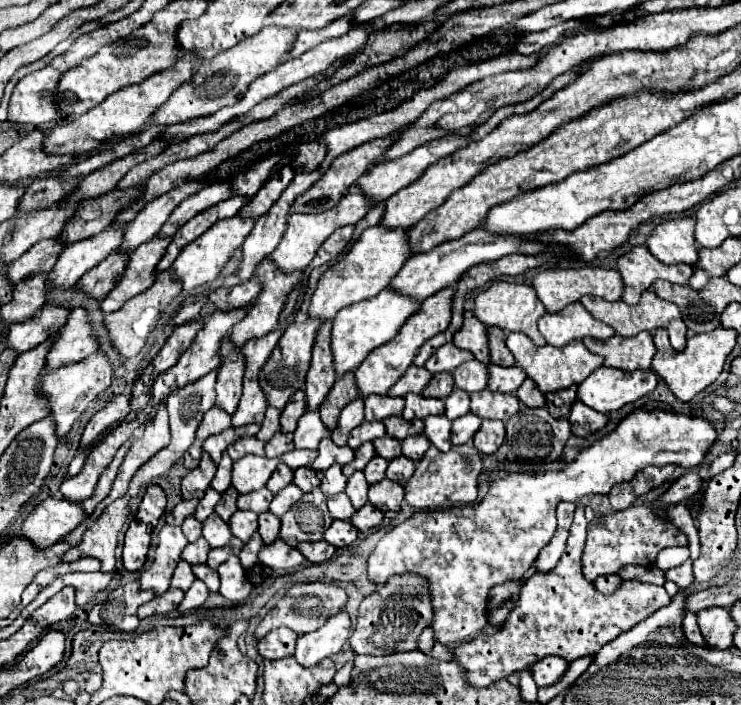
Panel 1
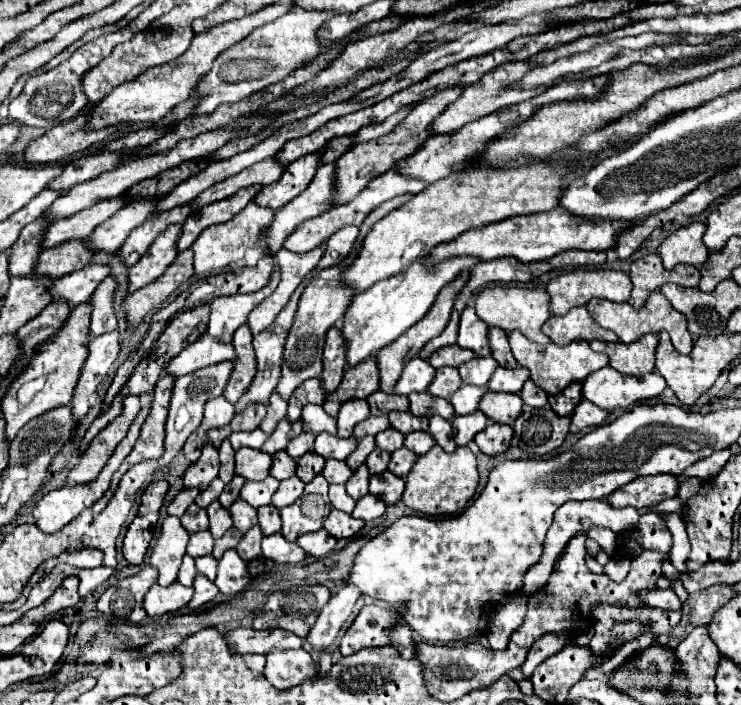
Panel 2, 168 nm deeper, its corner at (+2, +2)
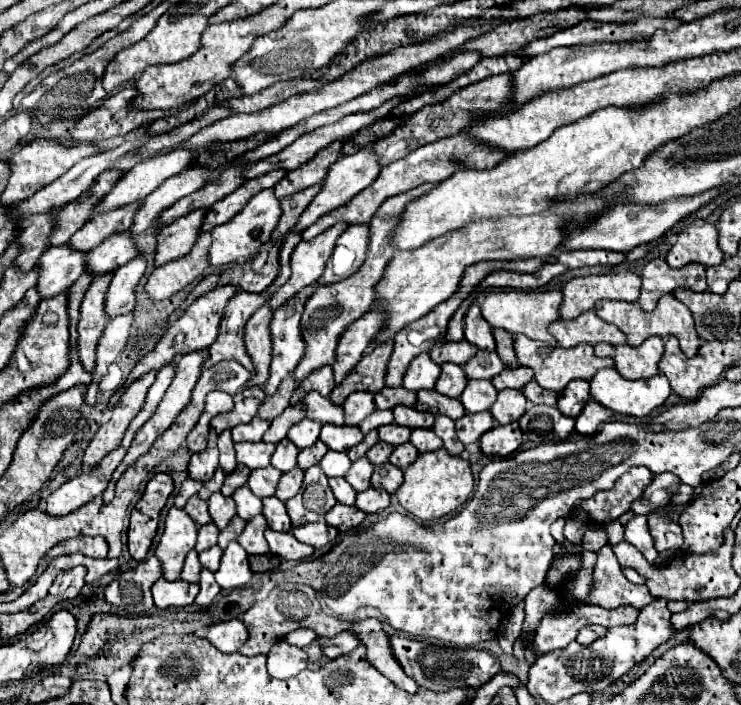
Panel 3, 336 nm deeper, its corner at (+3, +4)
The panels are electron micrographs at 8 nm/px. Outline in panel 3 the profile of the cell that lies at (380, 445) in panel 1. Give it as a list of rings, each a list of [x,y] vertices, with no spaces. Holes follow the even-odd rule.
[[[387,424],[387,426],[381,426],[379,428],[379,440],[391,444],[391,446],[399,446],[399,444],[405,444],[409,440],[409,434],[411,430],[405,428],[405,426],[399,426],[399,424]]]

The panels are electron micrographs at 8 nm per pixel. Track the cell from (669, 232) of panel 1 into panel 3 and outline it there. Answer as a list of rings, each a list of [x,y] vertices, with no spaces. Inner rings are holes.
[[[705,222],[701,226],[689,226],[677,238],[677,242],[667,252],[667,264],[671,268],[681,268],[685,264],[697,262],[703,266],[717,266],[725,254],[717,246],[717,230],[713,224]]]

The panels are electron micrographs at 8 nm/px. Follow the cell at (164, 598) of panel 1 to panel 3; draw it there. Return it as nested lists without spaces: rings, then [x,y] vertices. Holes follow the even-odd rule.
[[[159,578],[153,584],[153,600],[159,610],[171,610],[171,608],[183,608],[193,604],[195,596],[199,592],[197,584],[189,584],[185,580],[167,582]]]

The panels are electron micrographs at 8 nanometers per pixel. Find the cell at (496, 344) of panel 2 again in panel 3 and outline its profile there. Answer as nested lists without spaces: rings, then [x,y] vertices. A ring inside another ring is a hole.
[[[495,328],[493,336],[495,336],[495,344],[497,344],[497,354],[503,360],[503,364],[507,368],[517,368],[519,362],[517,362],[515,352],[513,352],[513,336],[501,328]]]

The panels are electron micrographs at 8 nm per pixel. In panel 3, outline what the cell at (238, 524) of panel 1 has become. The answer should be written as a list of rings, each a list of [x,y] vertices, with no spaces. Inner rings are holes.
[[[241,486],[239,490],[235,490],[233,494],[233,500],[237,504],[237,514],[243,518],[243,520],[251,520],[253,516],[261,514],[261,498],[257,498],[247,486]]]

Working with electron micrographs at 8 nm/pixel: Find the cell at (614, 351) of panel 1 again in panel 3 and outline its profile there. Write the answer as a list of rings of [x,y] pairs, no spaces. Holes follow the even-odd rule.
[[[651,336],[641,346],[633,348],[629,344],[615,346],[615,368],[627,380],[651,378],[657,374],[657,362],[663,356],[663,340]]]

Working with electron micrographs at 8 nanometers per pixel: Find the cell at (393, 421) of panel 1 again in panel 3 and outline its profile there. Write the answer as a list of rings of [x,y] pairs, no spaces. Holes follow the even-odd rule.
[[[395,406],[393,408],[395,422],[407,428],[433,428],[435,416],[431,412],[419,412],[409,406]]]

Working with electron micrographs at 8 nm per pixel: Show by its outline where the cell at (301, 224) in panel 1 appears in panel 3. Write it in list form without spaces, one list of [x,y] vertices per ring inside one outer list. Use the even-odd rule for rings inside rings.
[[[457,134],[457,136],[449,136],[449,138],[441,138],[437,142],[425,144],[421,148],[417,148],[415,152],[411,152],[411,156],[405,156],[403,160],[397,160],[395,164],[389,164],[387,168],[383,168],[377,176],[377,180],[363,192],[359,192],[359,196],[355,196],[349,204],[345,204],[343,208],[337,208],[335,212],[327,212],[327,216],[321,216],[315,224],[311,224],[309,228],[303,230],[301,238],[303,240],[313,240],[315,236],[319,236],[321,232],[325,232],[327,228],[331,228],[337,222],[347,222],[347,224],[367,224],[371,220],[371,216],[377,212],[377,208],[395,194],[407,192],[411,188],[417,188],[425,182],[441,182],[447,176],[451,176],[451,172],[457,172],[459,168],[451,168],[451,160],[455,160],[455,156],[459,156],[459,160],[467,160],[467,168],[491,168],[491,164],[497,164],[505,152],[491,152],[491,148],[487,148],[487,152],[483,152],[483,148],[471,148],[471,140],[467,140],[467,136]]]

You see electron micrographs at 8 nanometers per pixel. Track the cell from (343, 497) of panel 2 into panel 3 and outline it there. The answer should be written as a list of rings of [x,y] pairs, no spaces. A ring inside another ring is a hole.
[[[331,478],[329,480],[329,486],[337,498],[339,504],[345,504],[345,506],[353,506],[355,504],[355,490],[347,484],[345,478]]]

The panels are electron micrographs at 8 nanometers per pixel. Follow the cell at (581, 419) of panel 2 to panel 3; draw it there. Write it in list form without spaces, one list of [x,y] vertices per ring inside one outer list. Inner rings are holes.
[[[589,400],[589,402],[585,404],[585,408],[583,408],[583,412],[577,416],[575,430],[577,430],[579,434],[591,436],[591,434],[595,434],[595,432],[599,430],[599,426],[601,426],[603,422],[607,422],[611,416],[613,416],[613,412],[611,412],[609,408],[603,408],[599,402]]]

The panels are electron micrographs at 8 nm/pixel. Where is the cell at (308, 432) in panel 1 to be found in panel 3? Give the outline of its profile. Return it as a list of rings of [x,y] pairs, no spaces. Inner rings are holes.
[[[311,392],[305,396],[305,406],[307,406],[307,418],[319,420],[321,424],[343,424],[343,408],[335,406],[329,398],[319,396],[317,392]]]

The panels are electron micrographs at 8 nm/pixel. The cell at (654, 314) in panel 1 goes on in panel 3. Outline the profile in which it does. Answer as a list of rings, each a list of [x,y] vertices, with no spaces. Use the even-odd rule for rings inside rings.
[[[663,294],[661,300],[657,302],[657,308],[653,312],[645,312],[639,308],[637,302],[617,302],[617,300],[599,300],[595,304],[595,314],[609,322],[609,324],[615,324],[625,336],[627,336],[627,344],[629,346],[639,346],[643,344],[643,340],[647,340],[649,336],[669,336],[673,334],[679,344],[681,344],[681,350],[687,358],[695,356],[697,348],[699,348],[699,336],[695,332],[695,326],[693,326],[693,316],[691,312],[685,308],[683,302],[675,300],[675,296],[671,294]]]

